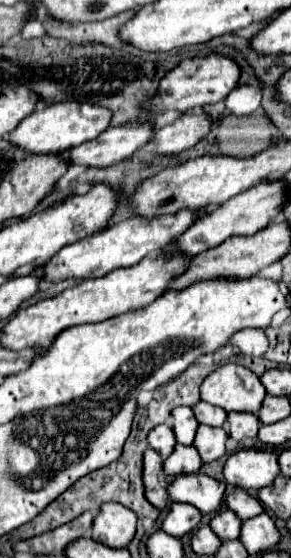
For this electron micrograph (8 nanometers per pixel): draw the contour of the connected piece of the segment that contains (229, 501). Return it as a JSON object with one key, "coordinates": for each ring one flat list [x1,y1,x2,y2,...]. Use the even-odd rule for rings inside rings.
{"coordinates":[[236,488,234,492,230,492,226,496,226,506,240,518,240,520,248,520,248,518,254,518,256,514,262,514,264,508,260,506,260,502,250,496,246,490,242,488]]}

